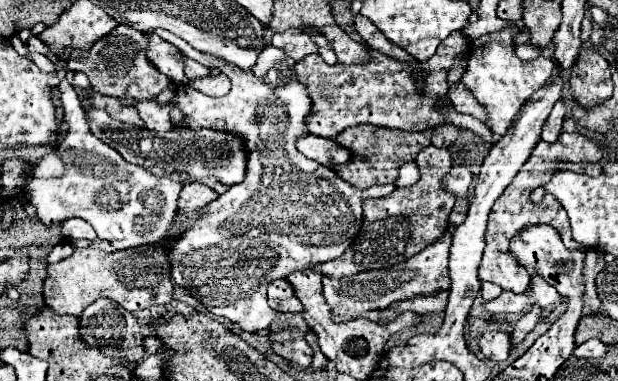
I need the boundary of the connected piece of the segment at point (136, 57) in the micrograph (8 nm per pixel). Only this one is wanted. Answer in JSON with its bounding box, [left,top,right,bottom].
[67,25,171,101]

